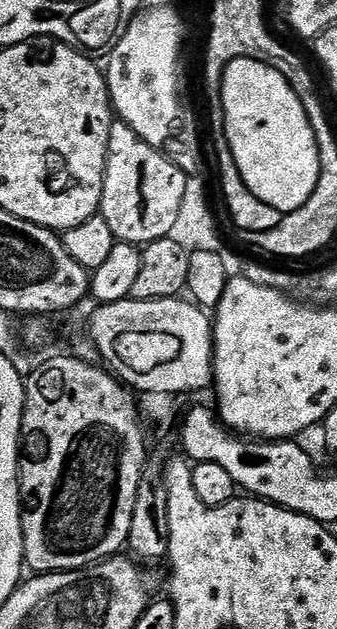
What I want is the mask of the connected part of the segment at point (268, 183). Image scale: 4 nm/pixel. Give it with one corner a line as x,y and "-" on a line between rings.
235,57
223,71
220,96
225,125
224,141
230,144
229,156
236,163
238,175
244,179
248,191
284,215
304,207
312,191
316,191
316,183
320,179
320,155
312,123
304,111
304,103
300,103
288,79
284,79
284,75
280,75
280,71
268,63
251,57

